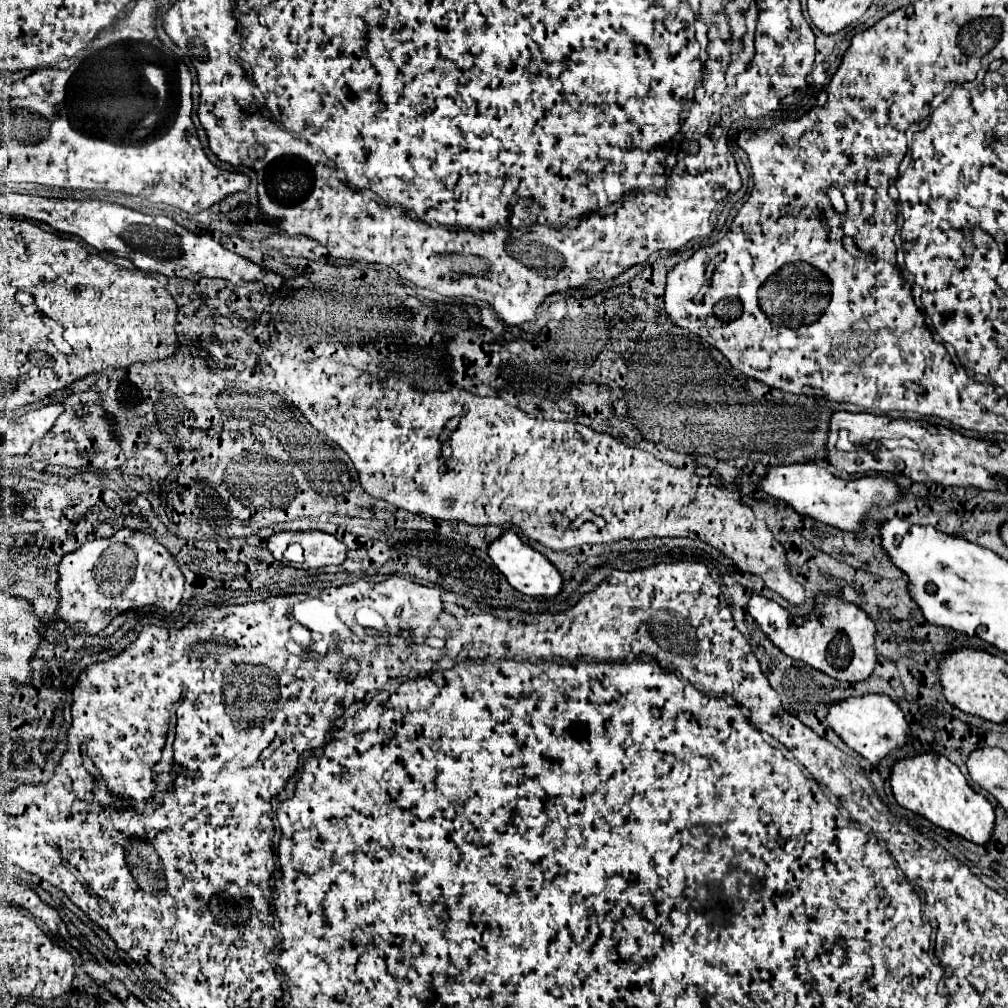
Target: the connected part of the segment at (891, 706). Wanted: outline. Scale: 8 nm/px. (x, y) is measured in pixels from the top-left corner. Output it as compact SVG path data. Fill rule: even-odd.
M866 694L866 696L846 698L830 708L828 722L834 728L834 732L846 742L846 746L858 752L860 756L864 756L872 766L878 766L880 760L886 758L892 750L912 742L912 732L904 718L902 708L884 694Z

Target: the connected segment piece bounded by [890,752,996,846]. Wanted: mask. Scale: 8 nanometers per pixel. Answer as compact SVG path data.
M928 752L914 758L904 758L892 766L890 784L894 798L902 808L920 814L934 826L940 826L978 846L986 846L990 842L996 822L992 804L968 786L964 774L946 756Z

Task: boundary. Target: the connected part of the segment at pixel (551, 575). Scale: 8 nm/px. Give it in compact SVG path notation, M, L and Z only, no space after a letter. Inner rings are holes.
M512 530L504 532L504 536L500 536L498 540L494 540L488 548L488 554L492 558L492 562L496 564L496 568L506 576L506 580L510 582L512 588L516 588L518 592L526 594L526 596L544 596L544 598L554 598L562 586L564 586L564 578L558 572L558 568L540 552L532 550L530 546L526 546Z

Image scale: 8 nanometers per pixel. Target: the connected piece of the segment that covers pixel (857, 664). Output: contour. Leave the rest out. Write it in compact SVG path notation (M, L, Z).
M754 594L748 602L748 612L762 628L762 632L790 658L802 660L820 672L840 680L840 682L862 682L866 680L876 666L876 648L874 636L876 626L856 604L848 604L838 598L818 596L818 604L808 616L792 616L786 608L768 598Z

